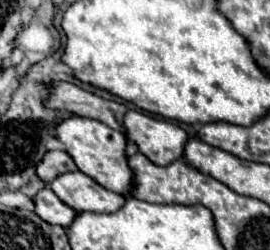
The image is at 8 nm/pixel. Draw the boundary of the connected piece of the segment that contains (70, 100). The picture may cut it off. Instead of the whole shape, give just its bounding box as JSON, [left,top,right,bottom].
[45,83,127,131]

